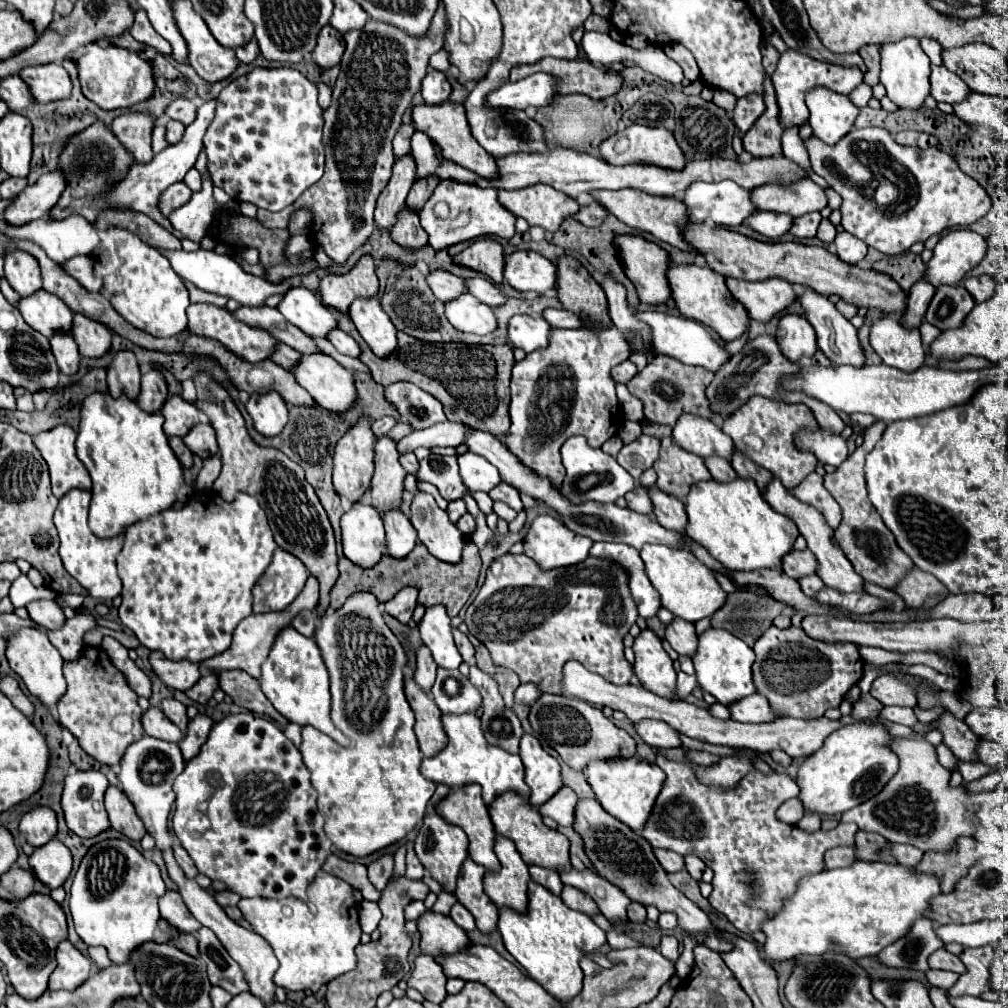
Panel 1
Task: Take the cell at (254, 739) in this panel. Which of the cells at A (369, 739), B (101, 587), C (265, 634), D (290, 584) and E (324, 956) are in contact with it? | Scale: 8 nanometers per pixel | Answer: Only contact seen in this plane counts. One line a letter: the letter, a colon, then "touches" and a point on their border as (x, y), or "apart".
A: touches (316, 798)
B: apart
C: apart
D: apart
E: touches (286, 896)

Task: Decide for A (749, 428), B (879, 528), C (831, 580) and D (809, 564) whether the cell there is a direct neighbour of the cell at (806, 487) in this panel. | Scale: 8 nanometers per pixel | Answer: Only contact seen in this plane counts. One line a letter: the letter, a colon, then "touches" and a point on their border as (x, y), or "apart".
A: touches (803, 481)
B: touches (835, 500)
C: touches (812, 507)
D: apart

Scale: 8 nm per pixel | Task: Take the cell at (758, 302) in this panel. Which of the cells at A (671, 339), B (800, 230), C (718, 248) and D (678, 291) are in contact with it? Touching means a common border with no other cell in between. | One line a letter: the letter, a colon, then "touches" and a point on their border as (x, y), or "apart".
A: apart
B: apart
C: touches (762, 279)
D: touches (736, 299)

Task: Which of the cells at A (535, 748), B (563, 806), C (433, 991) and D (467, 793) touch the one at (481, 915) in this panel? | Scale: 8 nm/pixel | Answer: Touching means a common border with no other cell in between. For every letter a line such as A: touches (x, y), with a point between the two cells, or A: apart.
A: apart
B: apart
C: apart
D: touches (478, 863)

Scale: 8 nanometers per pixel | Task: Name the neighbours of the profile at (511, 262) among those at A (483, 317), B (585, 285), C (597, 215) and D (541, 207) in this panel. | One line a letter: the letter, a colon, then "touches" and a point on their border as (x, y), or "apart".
A: apart
B: touches (555, 276)
C: apart
D: apart

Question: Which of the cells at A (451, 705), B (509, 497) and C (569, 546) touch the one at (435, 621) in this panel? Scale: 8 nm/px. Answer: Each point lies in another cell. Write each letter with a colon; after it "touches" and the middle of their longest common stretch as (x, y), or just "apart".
A: touches (448, 668)
B: apart
C: apart

